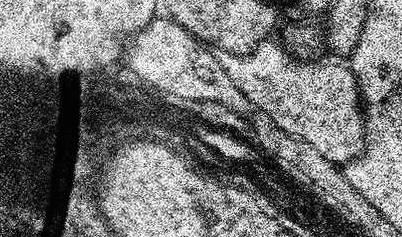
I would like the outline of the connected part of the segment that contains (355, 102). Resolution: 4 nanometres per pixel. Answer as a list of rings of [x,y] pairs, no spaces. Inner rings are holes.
[[[268,37],[261,40],[252,51],[244,51],[242,53],[223,53],[218,56],[221,69],[229,75],[230,80],[233,81],[233,85],[237,85],[237,89],[241,89],[241,93],[245,93],[248,104],[256,112],[268,115],[268,117],[277,124],[281,129],[285,129],[285,133],[289,133],[293,137],[297,137],[301,141],[305,141],[309,145],[313,145],[313,149],[317,149],[317,153],[321,153],[321,157],[325,157],[330,163],[336,165],[346,165],[351,162],[352,159],[358,159],[359,152],[363,150],[365,142],[365,132],[363,129],[363,108],[361,106],[361,100],[359,97],[359,86],[355,80],[355,74],[350,71],[348,64],[343,61],[335,61],[339,63],[298,63],[294,59],[292,52],[284,47],[282,42],[274,43],[274,38]]]

